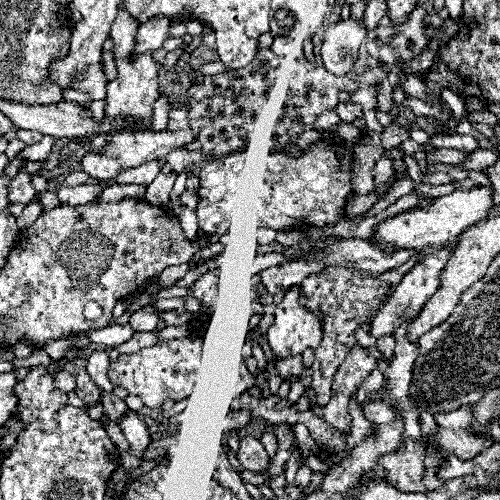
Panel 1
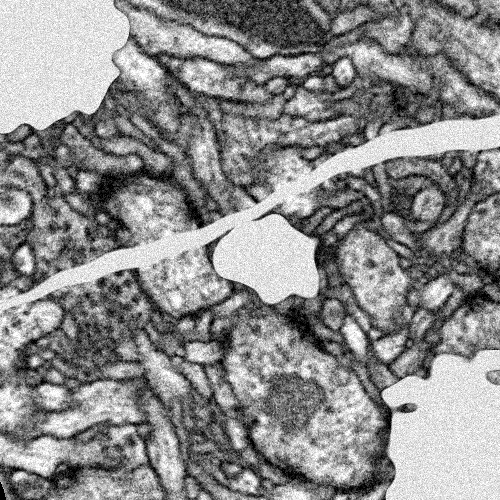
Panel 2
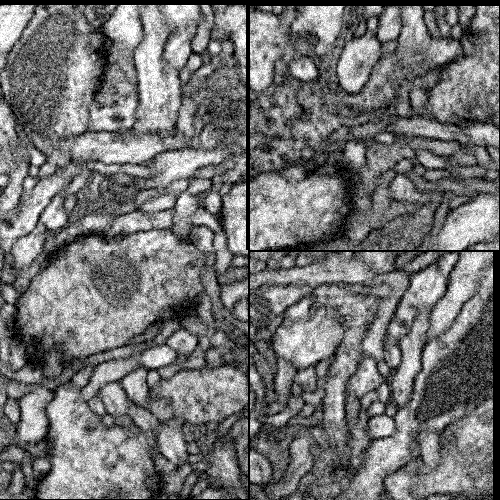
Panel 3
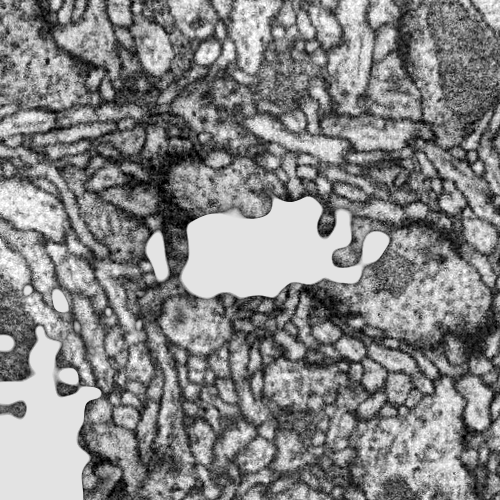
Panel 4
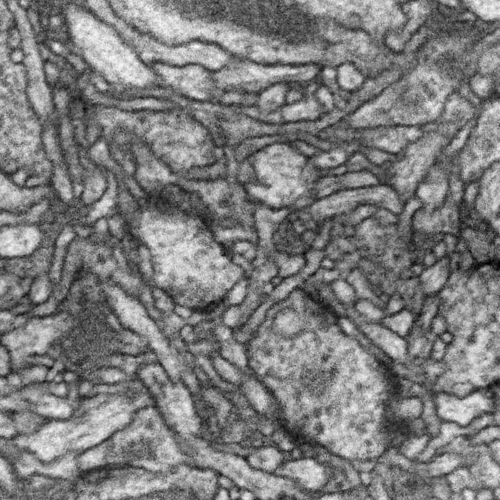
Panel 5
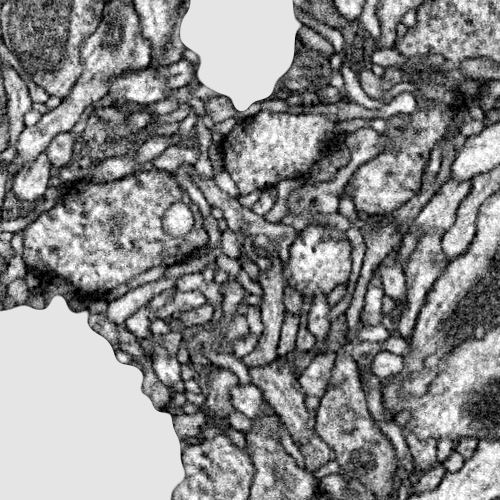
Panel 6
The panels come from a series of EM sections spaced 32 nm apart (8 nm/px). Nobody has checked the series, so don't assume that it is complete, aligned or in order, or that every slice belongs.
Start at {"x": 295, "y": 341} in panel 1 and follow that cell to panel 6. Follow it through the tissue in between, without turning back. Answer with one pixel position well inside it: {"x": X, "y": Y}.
{"x": 317, "y": 263}

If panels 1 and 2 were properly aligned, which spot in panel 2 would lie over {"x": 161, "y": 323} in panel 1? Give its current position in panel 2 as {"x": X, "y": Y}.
{"x": 329, "y": 293}

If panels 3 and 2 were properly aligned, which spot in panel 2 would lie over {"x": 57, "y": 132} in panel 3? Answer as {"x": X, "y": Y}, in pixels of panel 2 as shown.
{"x": 162, "y": 496}

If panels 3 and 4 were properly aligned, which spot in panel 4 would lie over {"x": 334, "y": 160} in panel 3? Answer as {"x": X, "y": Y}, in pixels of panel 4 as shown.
{"x": 175, "y": 146}

